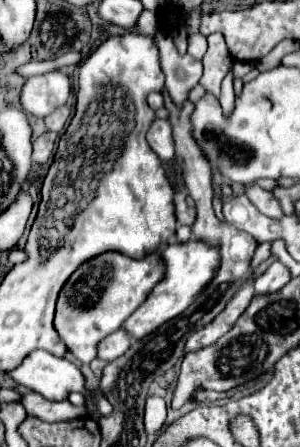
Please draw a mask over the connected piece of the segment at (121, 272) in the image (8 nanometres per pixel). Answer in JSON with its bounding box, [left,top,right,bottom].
[55,252,163,392]

